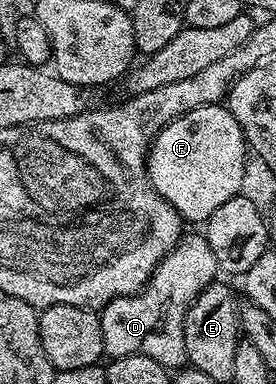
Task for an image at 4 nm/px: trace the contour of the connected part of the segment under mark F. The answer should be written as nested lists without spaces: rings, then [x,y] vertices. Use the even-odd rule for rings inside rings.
[[[225,105],[201,106],[195,110],[189,110],[179,118],[173,118],[164,129],[159,132],[150,143],[150,149],[146,155],[146,177],[149,178],[152,188],[187,223],[198,222],[205,224],[224,204],[224,200],[232,200],[243,189],[242,177],[246,174],[246,154],[248,147],[246,138],[242,135],[240,124],[232,116],[232,112]]]

